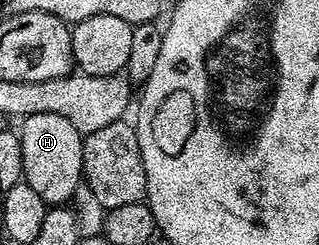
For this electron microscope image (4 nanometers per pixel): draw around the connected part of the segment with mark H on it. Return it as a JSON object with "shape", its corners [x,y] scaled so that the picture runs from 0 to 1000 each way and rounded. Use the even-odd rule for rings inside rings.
{"shape":[[[122,461],[72,482],[69,518],[60,514],[63,580],[69,584],[69,682],[75,686],[72,751],[107,763],[119,796],[154,845],[201,845],[216,833],[213,816],[238,788],[238,767],[254,767],[263,718],[263,669],[257,665],[257,600],[263,559],[194,469],[166,461]]]}

